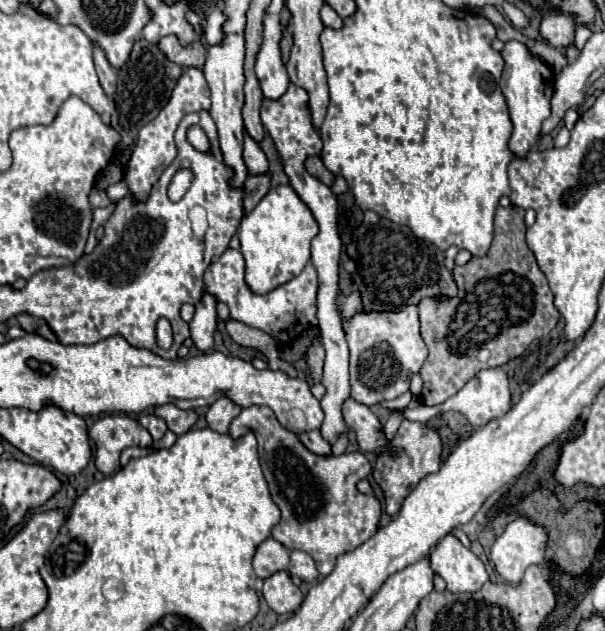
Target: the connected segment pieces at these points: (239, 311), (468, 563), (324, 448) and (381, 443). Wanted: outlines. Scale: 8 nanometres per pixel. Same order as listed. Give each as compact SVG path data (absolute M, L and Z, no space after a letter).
M228 248L224 254L214 258L204 272L204 288L208 294L216 298L216 302L224 302L230 308L230 318L240 320L248 326L254 326L266 334L270 334L278 344L288 344L296 336L300 336L310 326L316 326L316 290L318 290L318 274L314 272L314 264L308 262L300 276L290 282L278 286L276 290L260 296L250 292L244 282L244 258L240 250Z
M452 534L444 536L430 554L432 568L438 572L450 592L476 592L488 582L488 572L482 562L472 562L472 550L464 548Z
M320 430L304 432L304 434L300 434L300 440L302 440L302 444L304 444L310 452L314 452L314 454L322 454L322 456L328 456L328 454L330 454L330 444L322 438Z
M348 398L342 404L342 414L344 414L346 426L356 432L358 446L364 452L380 454L382 450L388 448L386 438L382 438L382 434L380 434L380 422L368 406L356 402L354 398Z

